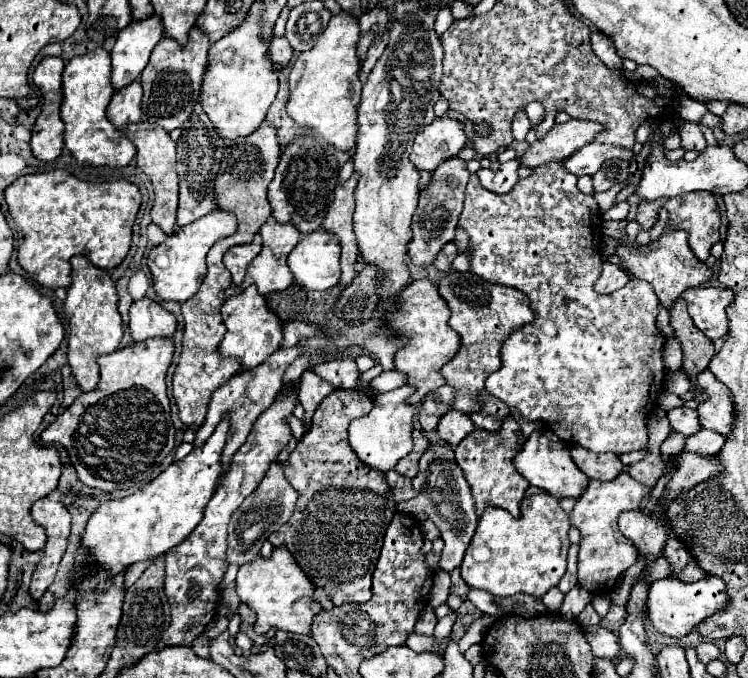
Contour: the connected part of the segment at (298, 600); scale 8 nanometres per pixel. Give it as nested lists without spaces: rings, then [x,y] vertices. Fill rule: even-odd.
[[[275,548],[271,560],[257,556],[253,562],[243,564],[237,574],[237,594],[241,602],[249,604],[257,612],[255,632],[265,634],[269,628],[295,632],[295,634],[309,634],[311,622],[315,614],[323,610],[323,606],[313,596],[315,584],[301,572],[299,564],[285,548]]]

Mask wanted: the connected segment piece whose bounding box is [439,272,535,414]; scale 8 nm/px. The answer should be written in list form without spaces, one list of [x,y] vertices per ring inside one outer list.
[[[473,272],[445,274],[439,282],[439,294],[451,308],[451,328],[461,336],[459,354],[443,366],[441,374],[447,378],[447,384],[457,390],[455,410],[463,414],[479,412],[481,404],[477,404],[477,396],[485,388],[487,376],[501,368],[501,344],[511,332],[521,328],[521,324],[529,324],[535,318],[529,308],[529,298],[515,288],[489,284]]]

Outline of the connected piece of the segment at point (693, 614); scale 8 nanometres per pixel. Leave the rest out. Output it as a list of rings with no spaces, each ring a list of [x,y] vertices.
[[[707,576],[697,582],[681,582],[677,578],[665,578],[657,580],[649,588],[649,600],[647,600],[647,612],[653,626],[667,636],[687,636],[701,620],[707,620],[709,616],[721,612],[729,604],[729,596],[725,592],[725,582],[719,576]]]

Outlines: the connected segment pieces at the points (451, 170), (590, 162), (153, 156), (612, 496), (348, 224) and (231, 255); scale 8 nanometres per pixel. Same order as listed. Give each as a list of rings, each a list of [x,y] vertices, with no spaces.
[[[457,156],[441,162],[441,166],[433,172],[431,186],[421,192],[419,206],[417,206],[417,212],[413,214],[413,224],[411,224],[413,240],[409,244],[409,258],[419,268],[429,268],[435,262],[439,250],[455,238],[457,220],[459,220],[461,210],[463,210],[465,186],[469,180],[469,172],[467,172],[465,164],[467,162],[457,158]]]
[[[591,142],[585,148],[577,150],[569,160],[565,160],[563,166],[571,174],[589,174],[589,176],[593,176],[601,168],[603,162],[613,160],[613,158],[631,162],[631,150],[627,150],[627,148],[615,148],[611,144],[599,144],[599,142],[593,144]]]
[[[129,124],[127,126],[127,138],[137,146],[137,156],[135,162],[137,166],[151,178],[153,188],[155,188],[155,206],[151,210],[151,220],[159,228],[163,228],[165,234],[173,234],[175,226],[175,214],[177,214],[177,204],[179,204],[179,176],[177,176],[177,152],[175,152],[175,142],[169,138],[169,132],[163,128],[157,128],[157,124]]]
[[[627,472],[611,482],[591,480],[585,494],[575,502],[569,512],[569,524],[581,532],[579,540],[579,586],[587,588],[591,594],[609,594],[619,584],[621,574],[635,564],[637,550],[631,540],[627,540],[617,530],[619,514],[625,510],[639,510],[643,498],[649,494],[641,482],[633,480]]]
[[[353,172],[353,176],[339,184],[335,188],[335,200],[331,208],[327,210],[327,216],[323,220],[323,228],[339,236],[341,240],[341,286],[349,286],[355,276],[355,262],[357,262],[357,238],[353,232],[353,210],[355,210],[355,188],[357,188],[359,176]]]
[[[257,234],[255,240],[251,244],[241,244],[241,246],[233,246],[225,256],[223,256],[223,264],[227,266],[227,270],[233,274],[233,284],[241,286],[247,266],[251,264],[251,260],[261,252],[261,236]]]

